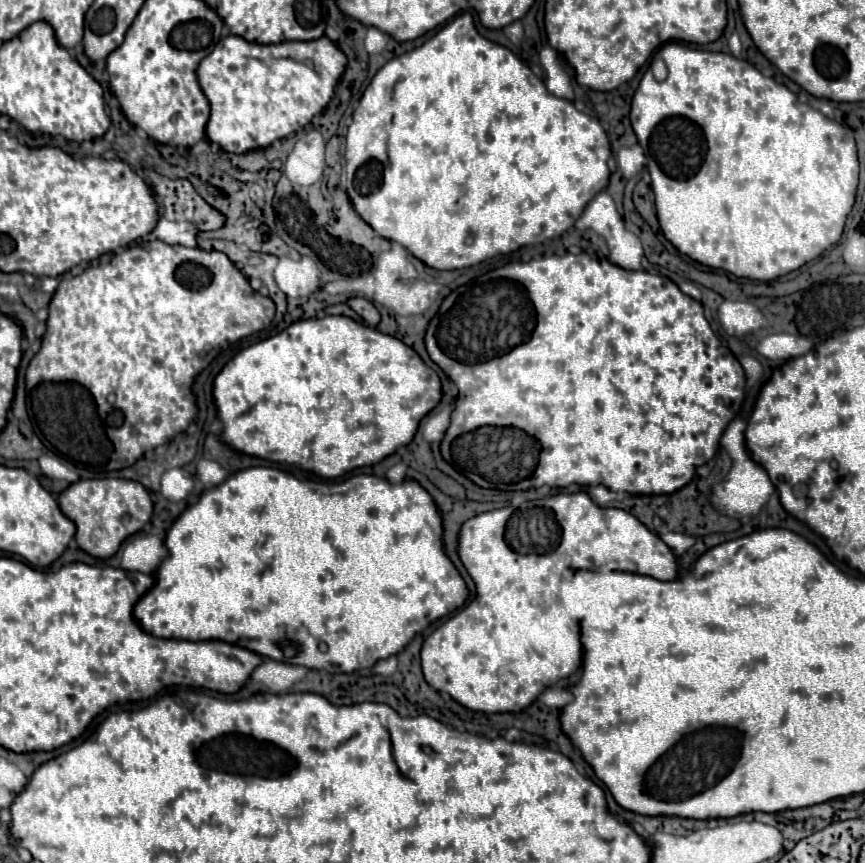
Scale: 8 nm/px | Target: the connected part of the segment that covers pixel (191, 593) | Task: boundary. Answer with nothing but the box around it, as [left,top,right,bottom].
[134,468,470,672]

